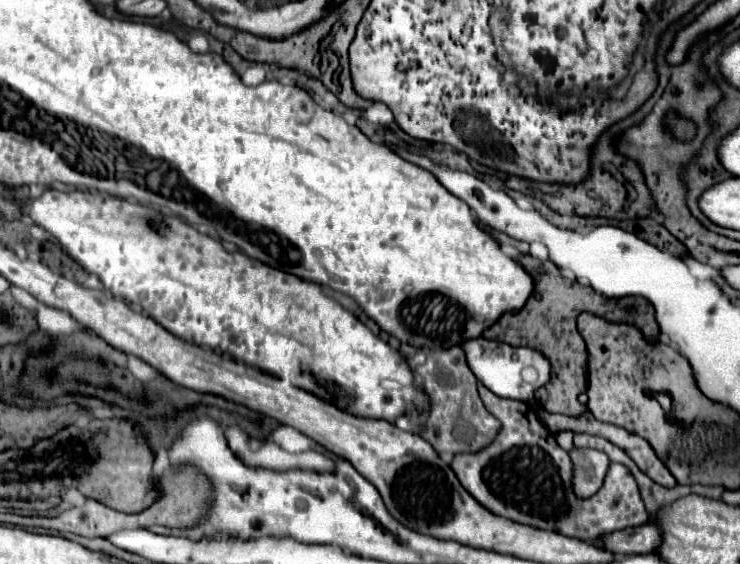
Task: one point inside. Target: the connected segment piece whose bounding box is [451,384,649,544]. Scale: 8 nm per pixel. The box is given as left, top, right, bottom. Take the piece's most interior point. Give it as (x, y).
(524, 475)

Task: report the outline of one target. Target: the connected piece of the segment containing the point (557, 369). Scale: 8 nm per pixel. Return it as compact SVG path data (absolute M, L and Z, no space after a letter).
M517 256L517 262L533 274L535 290L533 296L525 302L525 308L521 312L505 312L493 328L485 328L485 338L505 342L509 346L527 346L537 352L541 352L545 358L549 358L551 364L551 378L549 384L537 388L535 400L541 408L547 412L557 412L565 416L579 416L585 412L585 406L577 400L579 394L587 390L587 352L585 342L581 334L577 332L577 314L587 310L595 316L601 316L609 322L627 322L635 324L647 340L655 342L659 338L659 326L655 322L655 310L653 306L641 298L641 296L623 296L623 298L607 298L597 294L589 286L581 286L577 280L569 280L561 276L559 268L551 262L541 262L533 256Z

